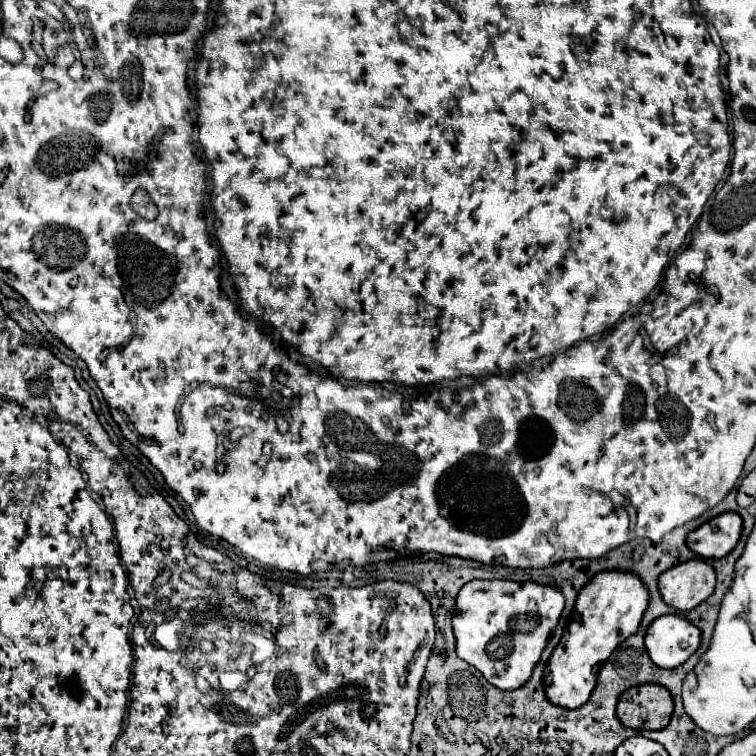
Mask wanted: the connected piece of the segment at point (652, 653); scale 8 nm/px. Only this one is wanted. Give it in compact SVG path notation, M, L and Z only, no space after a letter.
M683 615L657 617L645 635L645 647L651 661L663 669L685 663L701 643L701 629Z

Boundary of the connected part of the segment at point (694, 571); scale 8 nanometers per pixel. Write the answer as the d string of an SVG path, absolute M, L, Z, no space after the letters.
M691 559L667 569L659 577L659 591L667 605L677 611L691 611L715 589L715 571L703 559Z

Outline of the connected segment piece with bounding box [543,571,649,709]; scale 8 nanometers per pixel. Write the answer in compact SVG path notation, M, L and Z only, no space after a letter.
M629 571L597 573L581 589L581 593L577 597L577 603L575 603L575 609L573 609L573 613L569 617L569 623L565 627L565 633L563 633L559 645L555 647L553 655L551 655L549 665L545 667L543 681L545 681L545 693L549 697L549 701L555 703L555 705L567 707L567 709L575 709L575 707L585 705L593 687L595 687L595 681L597 681L597 675L599 675L599 669L601 669L603 661L609 659L609 655L617 649L617 645L621 641L625 641L631 633L637 633L647 605L649 605L649 591L645 589L645 585L641 585L641 577L637 577L635 573L629 573Z

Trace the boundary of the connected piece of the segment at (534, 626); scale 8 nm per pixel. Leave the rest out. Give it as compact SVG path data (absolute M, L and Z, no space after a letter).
M509 579L469 581L457 595L453 615L457 655L477 667L491 685L509 691L519 689L529 681L533 667L541 659L563 607L563 593L551 585Z

